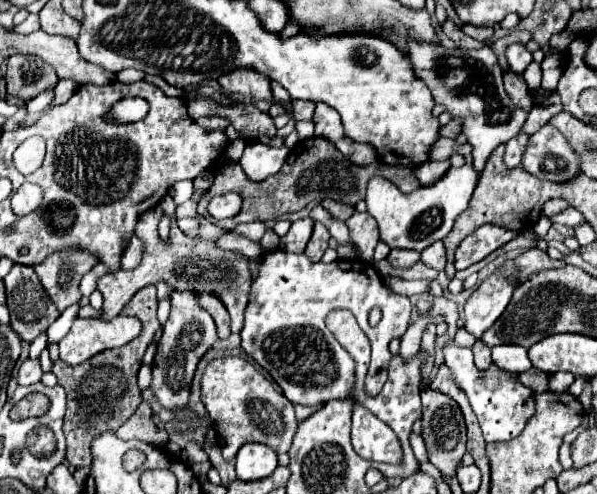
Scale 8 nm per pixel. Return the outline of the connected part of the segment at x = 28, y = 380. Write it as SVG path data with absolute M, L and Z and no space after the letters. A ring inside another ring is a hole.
M24 360L20 370L18 370L18 384L20 386L30 386L30 384L36 384L40 382L42 378L42 368L40 368L40 360Z

